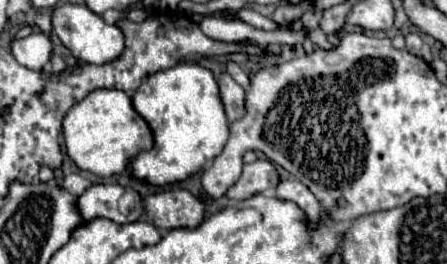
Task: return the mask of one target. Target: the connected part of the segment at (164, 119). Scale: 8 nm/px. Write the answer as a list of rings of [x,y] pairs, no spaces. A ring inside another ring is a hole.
[[[178,63],[170,69],[148,75],[142,81],[142,85],[136,89],[132,103],[134,103],[134,109],[146,119],[146,123],[150,125],[154,133],[154,147],[148,153],[138,153],[130,169],[134,177],[142,177],[150,181],[152,185],[176,183],[198,173],[210,159],[220,155],[220,151],[224,149],[224,143],[228,141],[228,119],[220,101],[220,91],[218,91],[214,73],[196,63]]]

